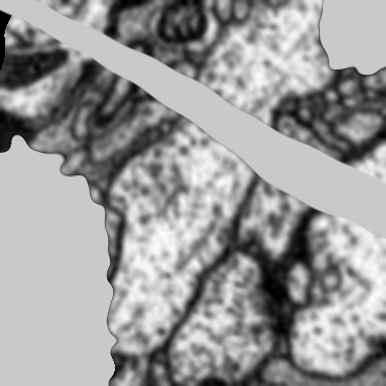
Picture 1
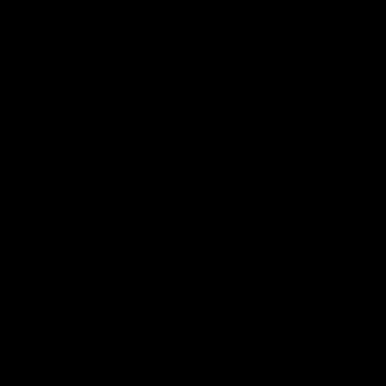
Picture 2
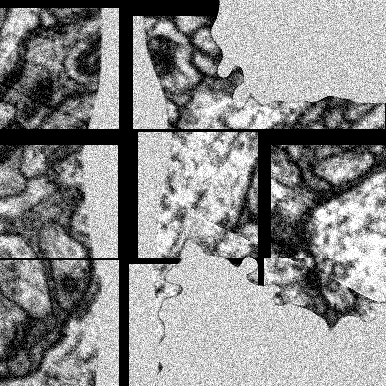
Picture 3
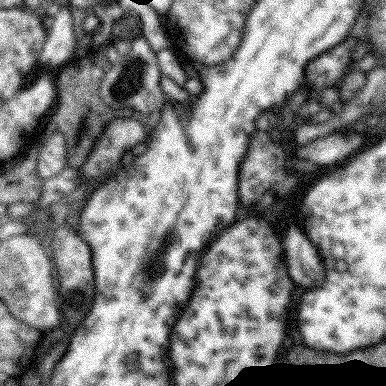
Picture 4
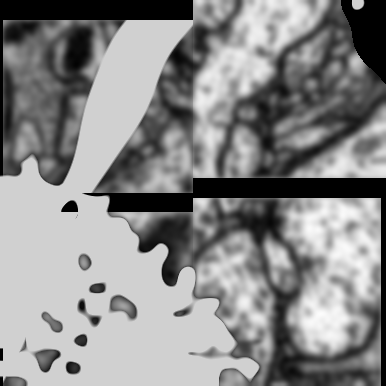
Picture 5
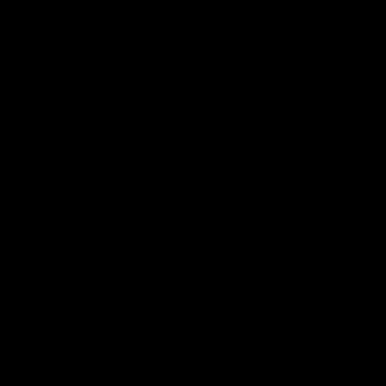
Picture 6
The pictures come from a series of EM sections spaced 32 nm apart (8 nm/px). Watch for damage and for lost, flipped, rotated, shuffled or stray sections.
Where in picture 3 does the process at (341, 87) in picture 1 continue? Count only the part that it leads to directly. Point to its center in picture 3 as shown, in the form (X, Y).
(333, 118)

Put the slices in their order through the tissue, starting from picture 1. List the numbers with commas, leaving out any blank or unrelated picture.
1, 3, 4, 5

